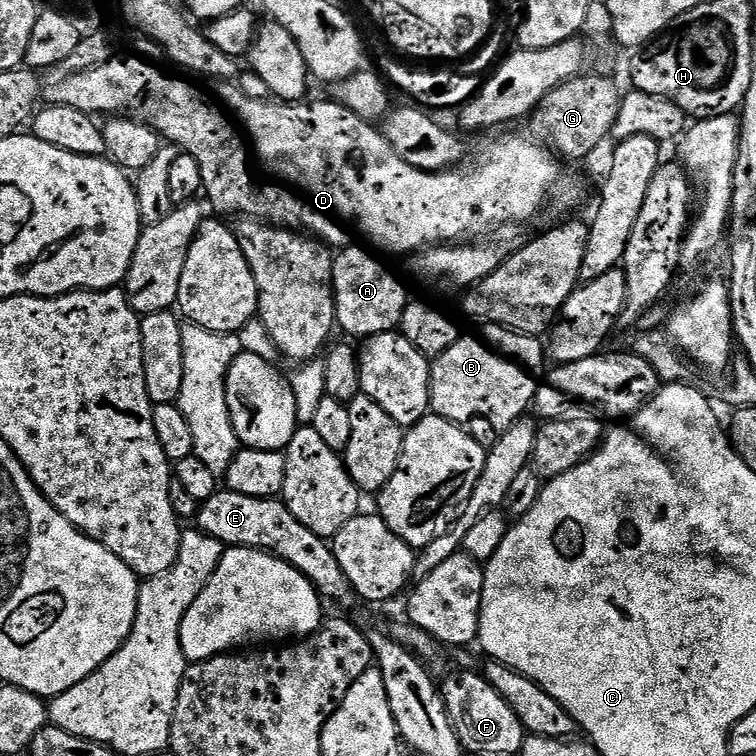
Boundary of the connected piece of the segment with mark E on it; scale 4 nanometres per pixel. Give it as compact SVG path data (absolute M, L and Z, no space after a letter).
M222 488L197 509L194 522L199 531L227 547L257 548L260 552L270 552L279 560L285 560L316 587L325 601L344 604L353 599L352 587L346 574L342 574L342 566L338 566L331 543L325 537L314 534L314 530L306 530L306 526L290 514L283 499L250 498L250 494L238 494Z

